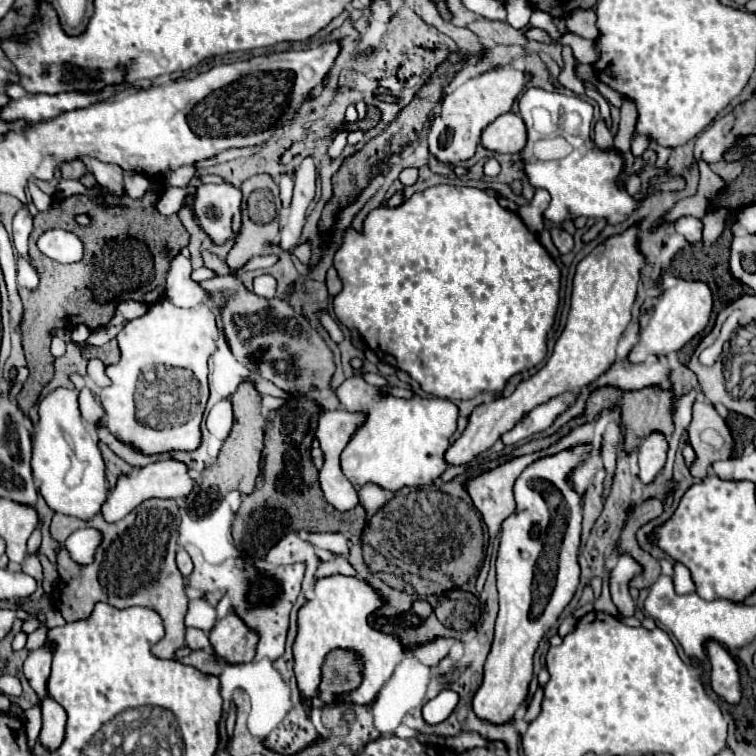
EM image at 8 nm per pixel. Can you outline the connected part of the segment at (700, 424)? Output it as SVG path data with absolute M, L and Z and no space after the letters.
M695 401L693 421L687 429L689 445L695 451L695 461L689 465L689 473L697 479L709 471L713 461L733 457L733 437L725 419L715 411L711 403Z

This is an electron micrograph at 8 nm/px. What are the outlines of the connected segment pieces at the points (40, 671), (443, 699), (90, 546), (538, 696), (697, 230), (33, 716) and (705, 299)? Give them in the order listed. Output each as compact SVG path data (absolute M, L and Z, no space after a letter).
M39 647L37 651L29 653L29 657L23 663L23 675L29 681L29 685L35 689L39 699L47 695L45 681L49 677L49 669L51 669L51 657L49 657L49 649L45 647Z
M449 689L441 691L435 699L431 699L431 701L425 703L425 707L423 707L425 721L431 723L431 725L435 725L435 723L447 719L449 713L455 709L457 701L459 701L459 695L455 691L449 691Z
M79 529L65 541L67 551L71 553L71 557L77 563L91 563L93 561L93 553L97 549L97 545L101 543L101 535L95 529Z
M539 687L535 692L533 701L531 701L531 703L529 703L529 707L527 707L527 713L525 713L525 721L533 721L533 719L539 715L539 711L541 711L543 693L543 687Z
M681 217L681 219L675 223L675 229L677 229L677 233L681 233L689 243L701 241L701 229L703 229L701 219Z
M39 705L31 707L29 711L25 711L21 719L23 719L23 725L25 725L25 733L27 733L29 749L33 749L35 743L37 743L39 729L41 729L41 711L39 711Z
M681 279L675 287L665 289L663 295L659 297L657 305L653 307L653 317L647 329L639 333L639 343L631 349L629 359L645 361L647 355L667 355L669 351L679 351L687 341L691 341L705 329L711 309L713 309L713 295L707 283Z

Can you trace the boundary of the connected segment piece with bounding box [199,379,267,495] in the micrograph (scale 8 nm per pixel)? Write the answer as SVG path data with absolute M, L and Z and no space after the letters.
M245 379L237 391L231 395L233 405L233 427L221 447L217 461L201 473L199 485L201 487L215 487L219 493L227 493L231 489L239 489L243 495L251 493L255 487L255 479L259 475L259 461L263 451L263 429L267 419L261 413L261 395L255 389L251 379Z

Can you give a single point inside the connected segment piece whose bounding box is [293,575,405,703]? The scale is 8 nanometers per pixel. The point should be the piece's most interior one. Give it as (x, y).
(339, 615)

